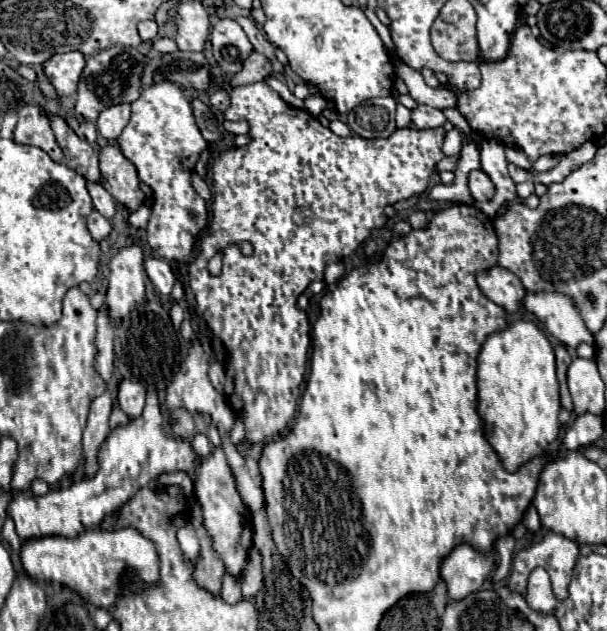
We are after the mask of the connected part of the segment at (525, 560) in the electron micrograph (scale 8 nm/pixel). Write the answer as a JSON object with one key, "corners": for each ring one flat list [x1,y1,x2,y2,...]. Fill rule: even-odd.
{"corners":[[549,531,549,533,543,537,541,543,535,543,535,545,531,545,529,549,521,549,521,551,515,555,515,559,513,559,513,569,511,569,511,577,507,579,507,585,509,585,513,591,525,595,525,587,527,587,527,577,529,577,529,573,531,573,535,567,543,567,543,569,549,573,549,577,551,577,555,597,567,597,567,593,569,593,567,587,569,587,571,573,573,573,573,567,575,567,577,557,579,557,579,545,577,545,575,541,571,541,571,539,567,539,567,537,559,535,559,533,551,533,551,531]]}

